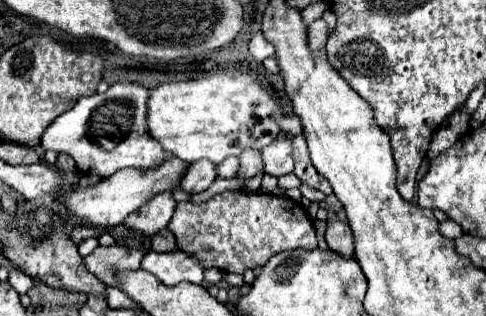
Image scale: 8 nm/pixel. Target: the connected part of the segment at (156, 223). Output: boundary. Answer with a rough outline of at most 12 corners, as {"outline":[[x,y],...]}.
{"outline":[[172,189],[156,193],[124,225],[154,235],[168,225]]}

